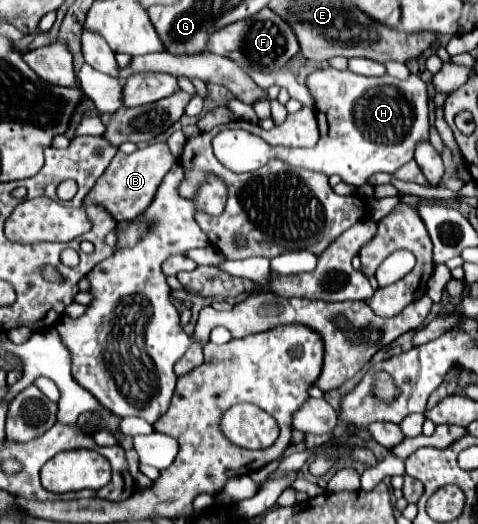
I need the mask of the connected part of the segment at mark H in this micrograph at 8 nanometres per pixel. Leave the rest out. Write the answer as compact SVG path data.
M324 68L316 70L308 76L308 88L316 96L316 112L318 112L318 126L320 126L320 140L314 148L302 148L300 152L288 152L284 160L290 164L306 166L316 172L324 172L326 176L338 174L344 182L360 188L368 184L370 176L376 172L388 172L394 174L398 168L402 168L406 162L414 156L414 146L420 140L428 140L428 96L426 96L426 84L418 76L410 76L408 80L398 80L392 76L380 76L380 78L368 78L354 74L350 70L336 70L336 68Z

